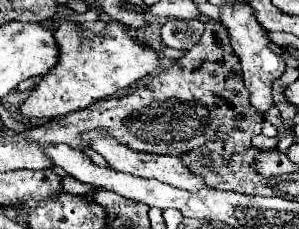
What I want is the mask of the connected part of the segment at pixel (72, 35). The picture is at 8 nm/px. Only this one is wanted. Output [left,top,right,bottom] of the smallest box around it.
[19,20,161,118]

